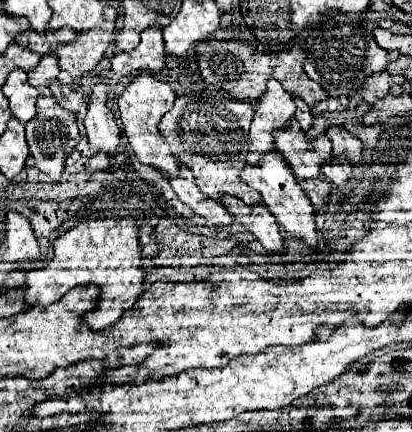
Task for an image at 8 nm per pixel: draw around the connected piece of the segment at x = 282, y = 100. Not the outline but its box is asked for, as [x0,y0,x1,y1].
[248,79,294,165]

